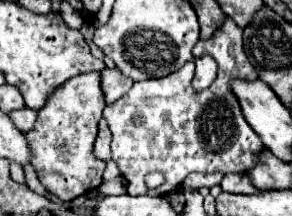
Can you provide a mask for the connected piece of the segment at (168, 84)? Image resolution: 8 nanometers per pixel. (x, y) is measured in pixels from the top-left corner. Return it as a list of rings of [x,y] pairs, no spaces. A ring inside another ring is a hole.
[[[226,17],[224,27],[216,29],[208,41],[200,39],[194,45],[192,55],[212,55],[218,63],[218,77],[208,89],[200,93],[192,89],[194,61],[190,61],[168,77],[134,83],[124,97],[104,109],[112,131],[112,159],[128,181],[130,195],[166,195],[178,189],[188,173],[246,173],[258,161],[256,153],[260,153],[264,145],[246,123],[228,85],[234,77],[256,79],[256,71],[242,49],[242,29],[232,17]],[[152,171],[162,173],[166,179],[156,189],[146,187],[146,175]]]

